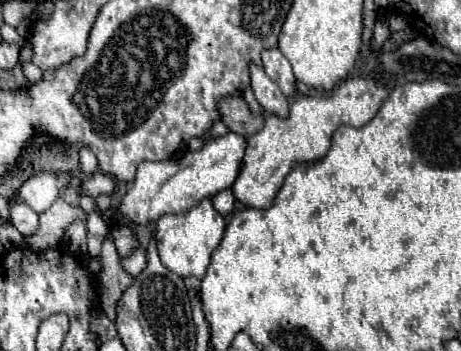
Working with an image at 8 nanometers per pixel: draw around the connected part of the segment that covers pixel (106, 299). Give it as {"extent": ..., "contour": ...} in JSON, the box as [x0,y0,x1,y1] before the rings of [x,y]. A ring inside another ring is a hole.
{"extent":[98,240,132,320],"contour":[[[106,240],[102,248],[102,272],[98,276],[98,294],[100,294],[100,308],[110,316],[110,320],[116,318],[116,302],[130,284],[132,276],[128,276],[120,266],[116,246],[110,240]]]}

